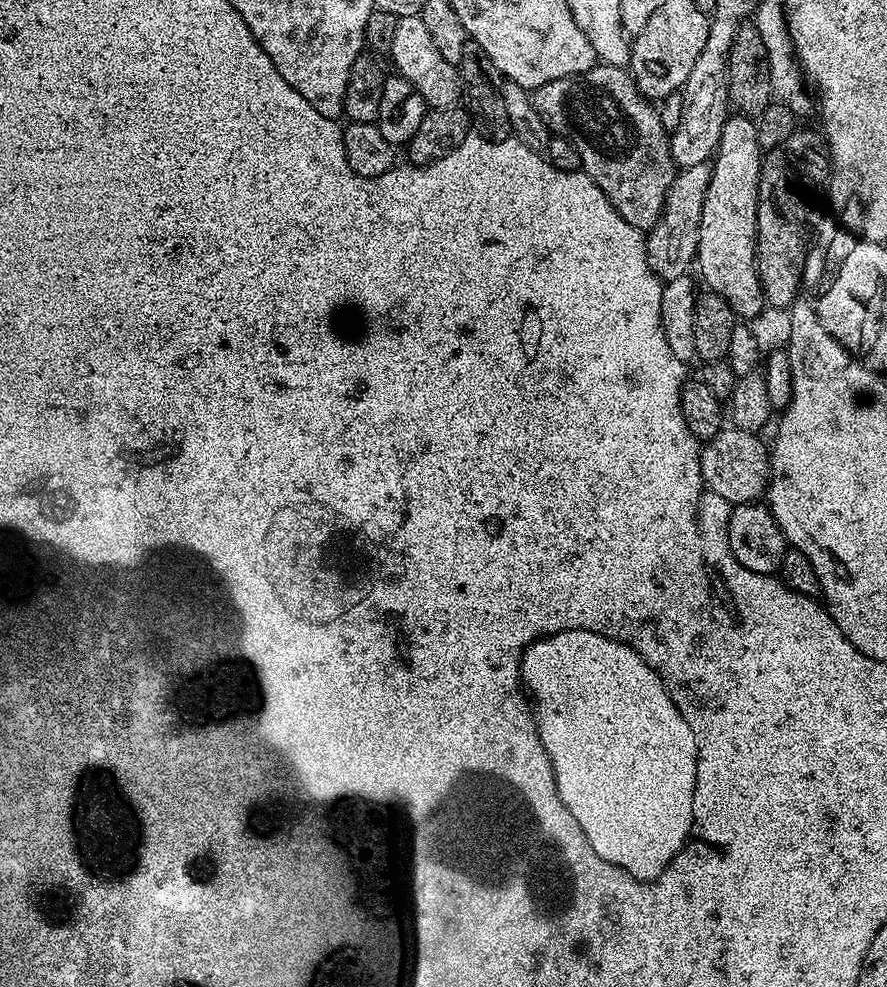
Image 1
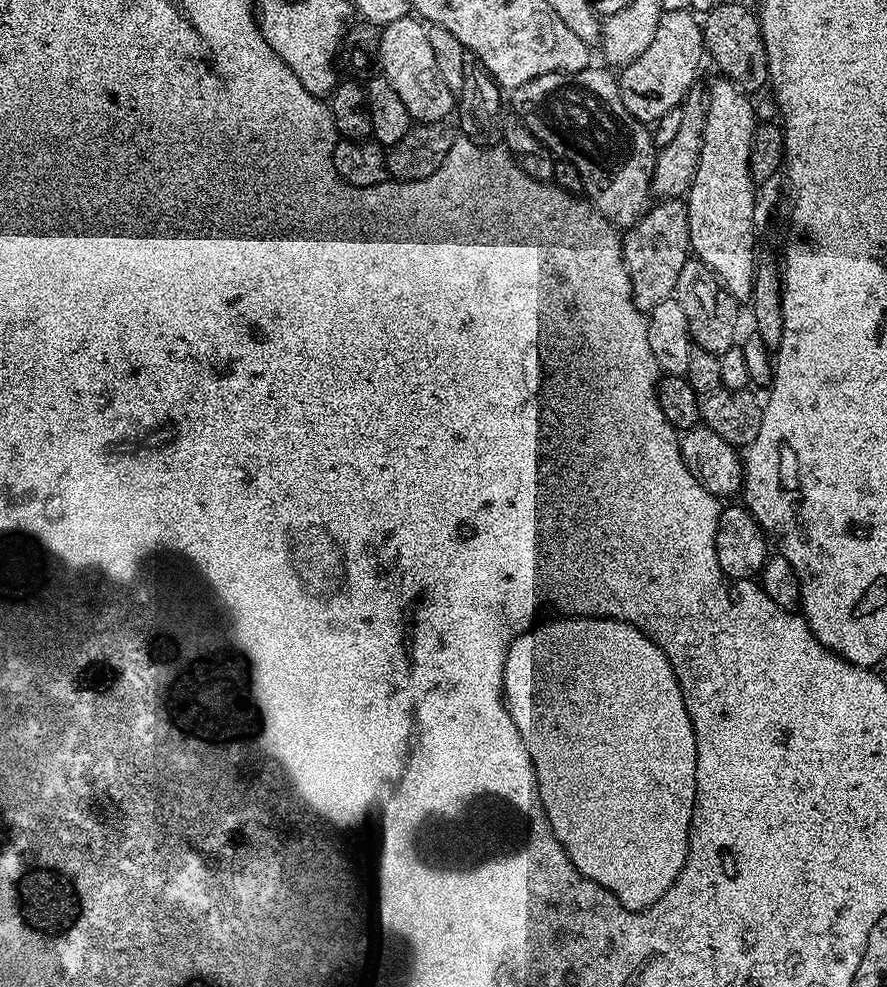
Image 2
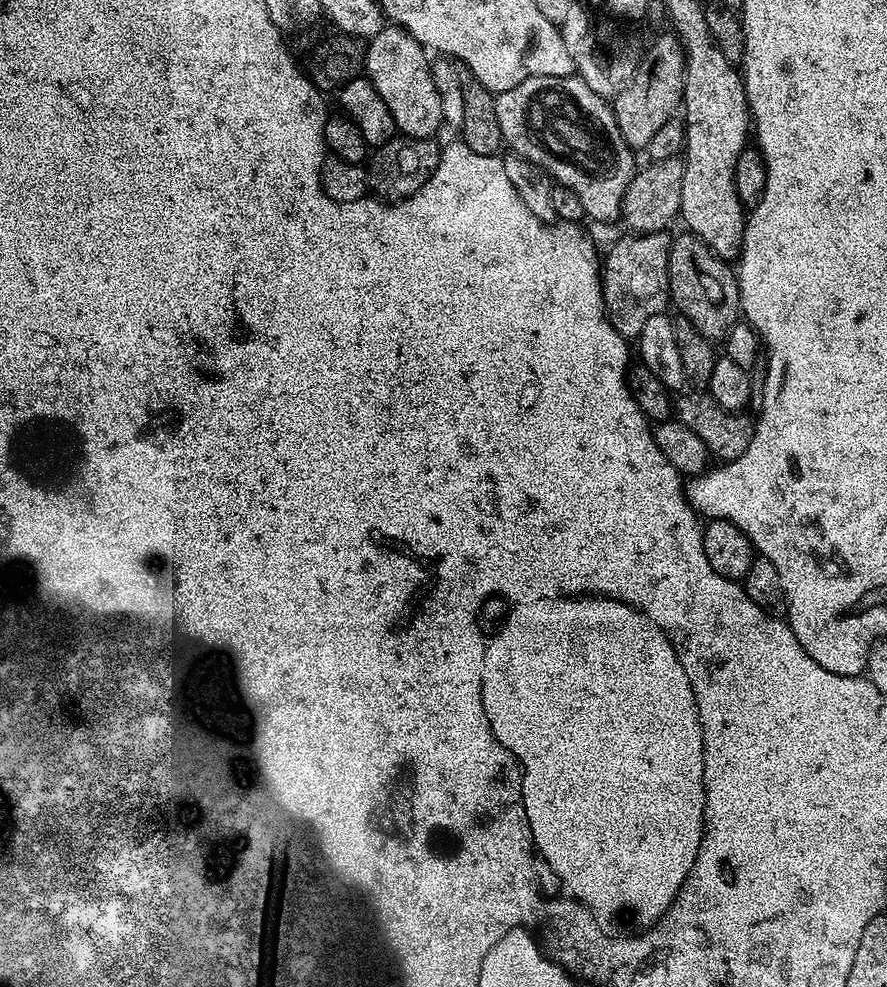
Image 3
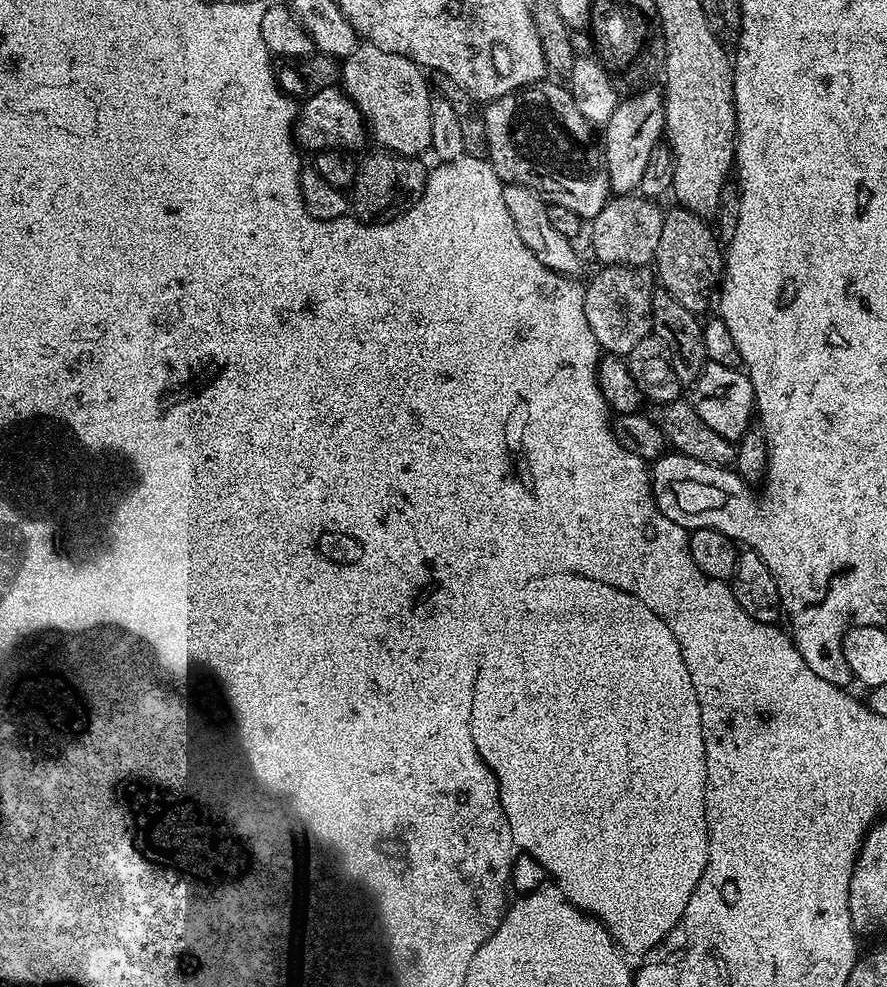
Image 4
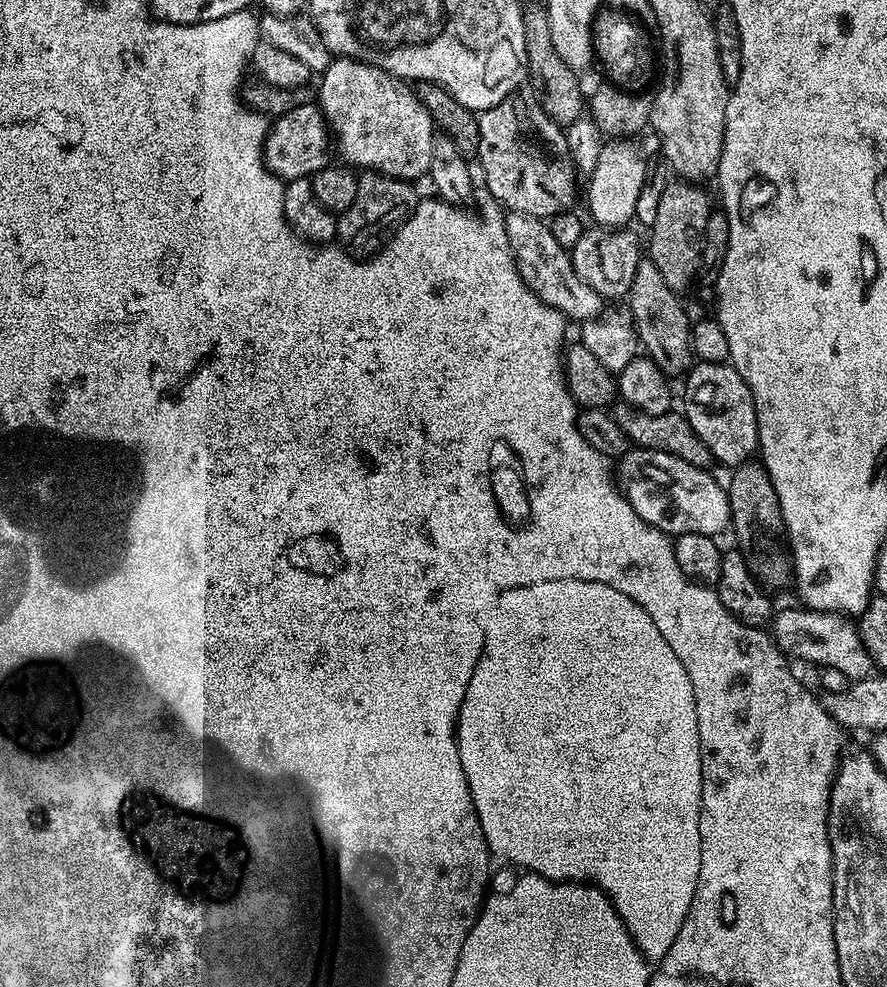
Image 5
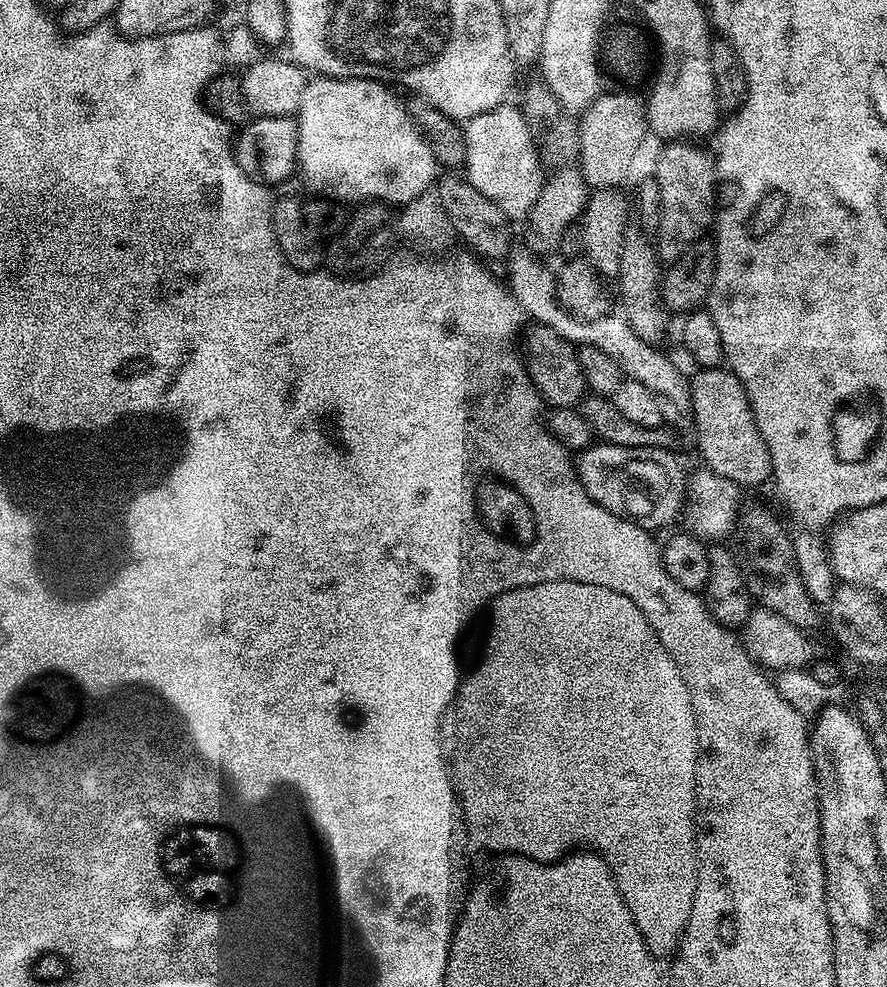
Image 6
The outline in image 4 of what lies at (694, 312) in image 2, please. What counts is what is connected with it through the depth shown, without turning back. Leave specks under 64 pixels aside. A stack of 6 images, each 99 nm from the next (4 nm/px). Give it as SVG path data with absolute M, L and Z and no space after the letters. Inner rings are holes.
M672 206L667 209L662 226L662 238L658 238L658 250L654 261L654 276L659 287L668 292L686 310L703 314L708 299L713 299L724 275L726 263L721 241L715 231L706 225L705 217L696 216L688 208Z

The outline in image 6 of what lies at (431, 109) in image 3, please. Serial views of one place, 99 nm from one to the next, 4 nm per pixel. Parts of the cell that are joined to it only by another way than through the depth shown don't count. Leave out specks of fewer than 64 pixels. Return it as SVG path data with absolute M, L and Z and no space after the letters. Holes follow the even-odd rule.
M316 76L309 79L308 84L302 90L300 106L294 113L296 122L296 172L300 180L309 188L309 193L319 194L321 197L343 202L348 206L356 206L361 202L379 202L385 206L403 206L418 198L428 188L429 177L432 177L432 151L428 141L424 139L424 133L417 128L408 112L405 101L399 100L392 92L393 89L387 83L378 80L363 80L362 78L334 78L333 76Z

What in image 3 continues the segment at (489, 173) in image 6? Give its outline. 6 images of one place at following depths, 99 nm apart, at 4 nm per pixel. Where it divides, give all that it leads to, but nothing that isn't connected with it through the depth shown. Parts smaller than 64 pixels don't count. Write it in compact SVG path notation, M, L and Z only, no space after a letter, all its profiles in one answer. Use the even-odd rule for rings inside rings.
M579 75L535 76L518 82L505 92L495 93L498 126L502 130L504 144L523 160L544 169L557 185L570 187L582 201L584 215L592 220L619 221L624 207L624 195L632 177L638 171L637 153L620 133L616 112L605 97L590 90L588 83Z

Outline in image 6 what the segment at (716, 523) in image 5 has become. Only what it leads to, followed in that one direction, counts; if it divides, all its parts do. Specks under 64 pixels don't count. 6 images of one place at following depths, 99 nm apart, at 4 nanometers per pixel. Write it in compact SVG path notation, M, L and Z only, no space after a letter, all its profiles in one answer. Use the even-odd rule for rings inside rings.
M593 443L578 456L578 479L598 506L633 520L642 528L657 530L681 519L686 507L686 472L666 448L631 448Z

